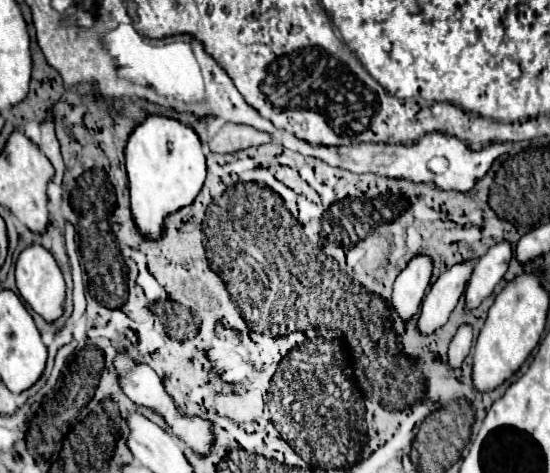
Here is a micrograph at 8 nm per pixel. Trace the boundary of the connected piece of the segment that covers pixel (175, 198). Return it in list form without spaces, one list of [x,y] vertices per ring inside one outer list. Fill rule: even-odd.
[[[148,116],[128,138],[126,170],[130,178],[132,218],[146,240],[160,240],[164,220],[184,206],[190,206],[206,178],[206,158],[194,130],[164,116]]]

